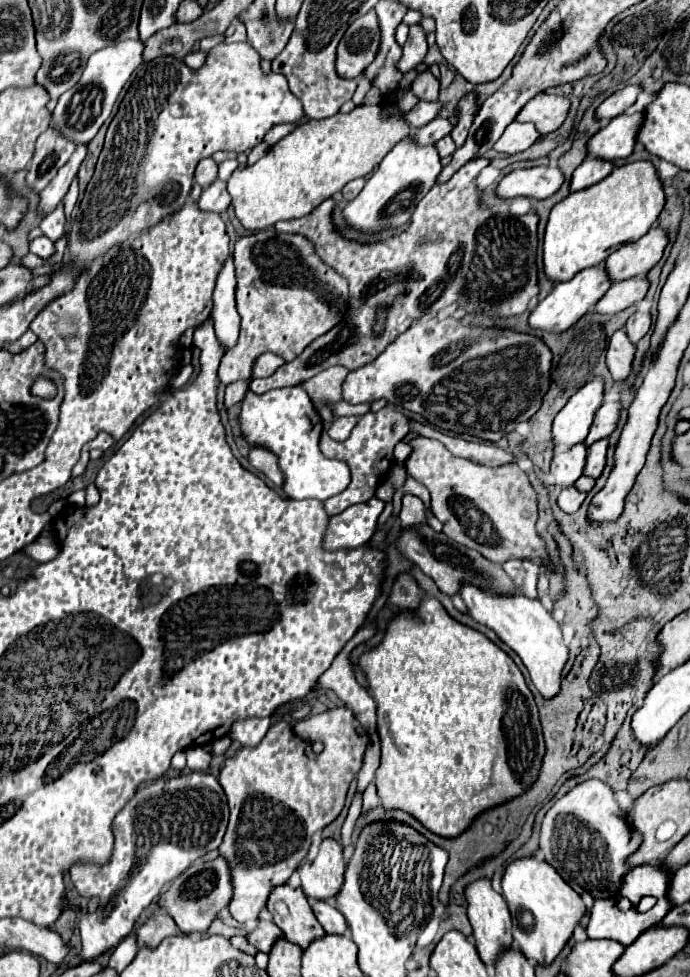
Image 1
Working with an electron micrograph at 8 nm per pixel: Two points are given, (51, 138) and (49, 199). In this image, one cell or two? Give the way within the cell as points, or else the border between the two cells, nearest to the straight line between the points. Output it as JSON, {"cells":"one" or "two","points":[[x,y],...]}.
{"cells":"two","points":[[40,194],[56,176],[60,167],[63,167],[68,162],[72,153],[76,150],[76,144]]}

